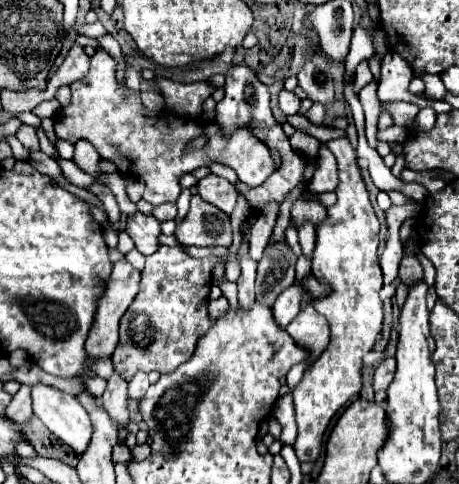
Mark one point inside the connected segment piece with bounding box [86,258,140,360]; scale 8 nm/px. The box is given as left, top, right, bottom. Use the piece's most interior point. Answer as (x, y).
(122, 286)

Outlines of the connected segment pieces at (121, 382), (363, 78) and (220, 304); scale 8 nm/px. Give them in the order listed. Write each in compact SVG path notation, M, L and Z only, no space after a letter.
M112 372L112 376L108 378L108 384L106 384L106 390L102 394L102 406L108 412L108 416L112 418L112 422L118 424L120 438L124 438L128 434L128 422L130 422L128 410L126 410L126 400L128 400L126 388L128 388L128 382L124 380L124 376Z
M364 60L358 68L356 68L356 80L354 80L354 94L358 96L360 94L360 90L366 86L366 84L370 84L370 80L372 80L372 72L370 72L370 68L368 68L368 62Z
M224 296L218 298L218 300L212 300L212 302L208 304L208 316L210 316L212 320L216 320L220 314L226 312L226 308L228 308L228 300L226 300Z

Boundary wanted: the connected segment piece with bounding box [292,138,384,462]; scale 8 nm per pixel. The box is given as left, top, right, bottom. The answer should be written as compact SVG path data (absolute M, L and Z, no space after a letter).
M340 138L340 140L328 142L328 148L332 150L332 154L338 160L338 180L340 180L336 186L338 202L328 208L328 218L324 218L324 222L320 222L320 226L316 226L316 248L312 254L312 274L318 280L328 282L334 288L332 296L316 302L316 310L328 320L332 336L330 336L330 344L324 350L324 354L318 358L318 362L312 364L312 368L308 368L304 372L304 378L298 382L296 390L292 390L296 422L298 422L298 438L296 438L294 450L296 450L296 456L300 462L314 462L320 456L322 436L328 428L328 422L342 406L348 404L348 400L354 394L360 392L360 388L362 388L362 376L360 376L362 358L366 352L370 352L374 348L376 336L382 330L382 316L384 316L382 300L380 300L382 270L380 270L380 262L378 262L380 222L378 222L374 208L370 204L368 190L366 190L366 184L362 180L360 168L356 164L356 150L352 148L352 144L346 138Z

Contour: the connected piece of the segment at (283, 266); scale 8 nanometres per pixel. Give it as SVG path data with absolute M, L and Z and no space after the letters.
M286 240L270 242L258 262L256 276L256 298L258 302L272 306L280 292L294 284L296 278L296 254L290 250Z

